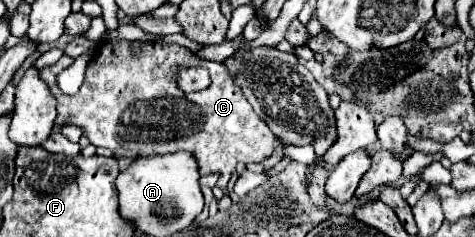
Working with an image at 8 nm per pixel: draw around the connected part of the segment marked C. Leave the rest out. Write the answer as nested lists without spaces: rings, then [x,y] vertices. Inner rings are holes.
[[[105,41],[95,51],[93,59],[87,65],[85,81],[77,95],[65,95],[57,87],[57,75],[59,71],[67,69],[73,63],[71,57],[63,55],[55,65],[41,69],[43,81],[51,87],[53,95],[57,97],[57,123],[75,123],[85,129],[87,139],[95,147],[107,147],[113,151],[115,157],[141,157],[141,155],[163,155],[173,153],[179,149],[195,153],[199,161],[199,173],[213,175],[219,173],[217,187],[225,189],[231,173],[235,171],[237,163],[261,163],[273,153],[275,137],[267,129],[267,125],[261,121],[261,117],[251,109],[249,101],[245,99],[243,91],[235,81],[231,79],[227,67],[217,61],[205,61],[195,57],[189,49],[175,45],[175,43],[145,43],[139,53],[131,53],[131,41]],[[179,65],[201,65],[209,67],[213,85],[205,91],[197,93],[183,93],[175,85],[175,69]]]

